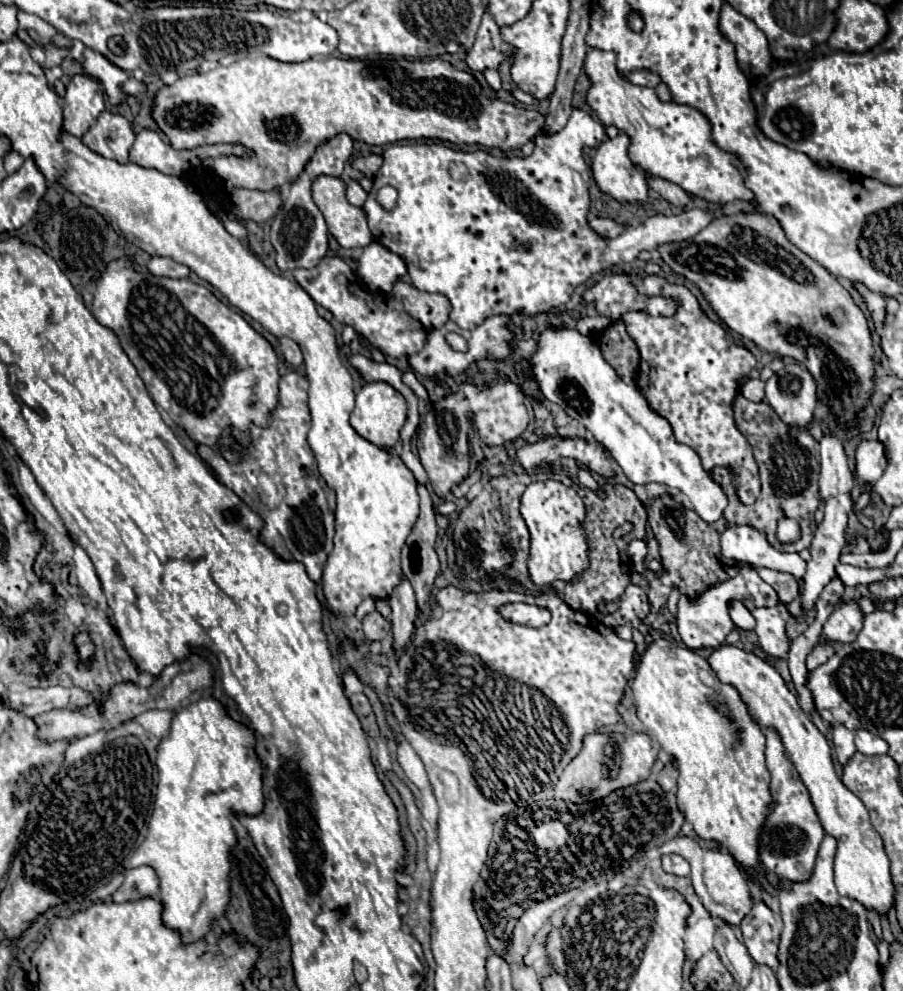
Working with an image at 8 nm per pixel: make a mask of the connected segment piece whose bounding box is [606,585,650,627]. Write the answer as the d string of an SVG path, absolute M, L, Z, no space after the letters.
M628 585L620 597L620 607L608 615L606 625L610 627L626 625L626 623L632 623L634 619L644 619L648 613L650 613L650 607L648 607L646 591L638 585Z

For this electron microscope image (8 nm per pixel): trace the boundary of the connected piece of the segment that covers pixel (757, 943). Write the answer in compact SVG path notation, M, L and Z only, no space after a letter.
M754 901L752 911L742 919L742 937L756 963L778 967L778 943L782 933L782 919L766 907L764 901Z

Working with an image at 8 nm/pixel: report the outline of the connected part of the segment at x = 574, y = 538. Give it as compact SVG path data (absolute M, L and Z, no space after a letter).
M540 481L540 483L532 483L526 487L524 495L522 495L522 503L520 503L520 513L530 529L530 561L528 561L528 569L530 569L530 577L536 585L546 585L552 583L554 579L564 579L570 581L578 571L586 569L588 565L588 557L586 557L586 535L584 535L584 515L586 515L586 507L582 503L582 499L578 497L578 493L574 493L572 487L560 483L560 481Z

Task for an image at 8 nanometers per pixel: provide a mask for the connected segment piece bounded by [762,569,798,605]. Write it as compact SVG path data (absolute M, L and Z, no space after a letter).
M764 569L766 575L764 579L774 587L774 591L778 593L780 601L784 605L788 605L790 601L794 601L798 597L798 583L794 577L790 577L788 573L780 573L780 571L772 571L772 569Z

